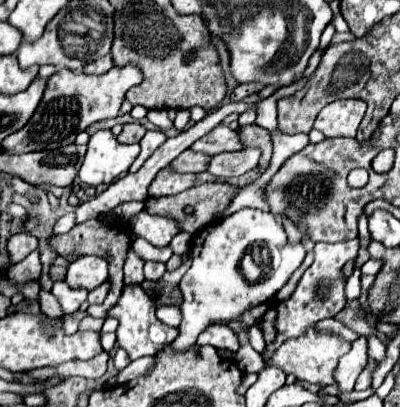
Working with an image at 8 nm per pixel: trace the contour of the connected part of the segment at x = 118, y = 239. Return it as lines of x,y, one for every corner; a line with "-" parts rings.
92,218
84,224
78,224
74,226
70,232
66,234
58,234
58,236
52,236
50,238
50,246
56,250
56,254
64,256
64,254
70,254
70,252
78,252
78,254
96,254
96,256
110,256
110,292
106,296
106,300
100,304
100,306
90,306
88,308
88,314
94,316
94,318
106,318
108,316
108,310
118,302
118,296
122,294
122,288
124,288
124,282
122,282
122,264
124,264
124,258
126,258
126,250
130,248
130,238
128,234
124,232
124,228
120,226
114,226
114,224
106,224
102,218

